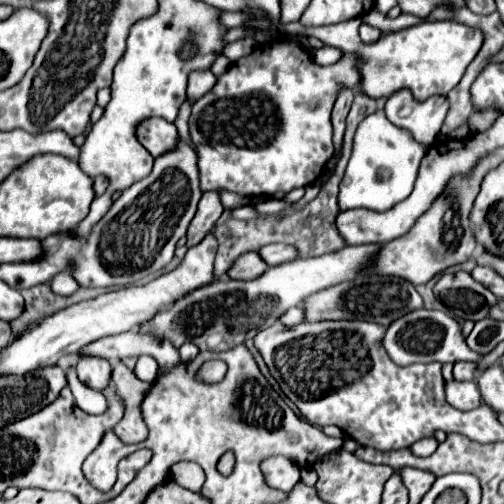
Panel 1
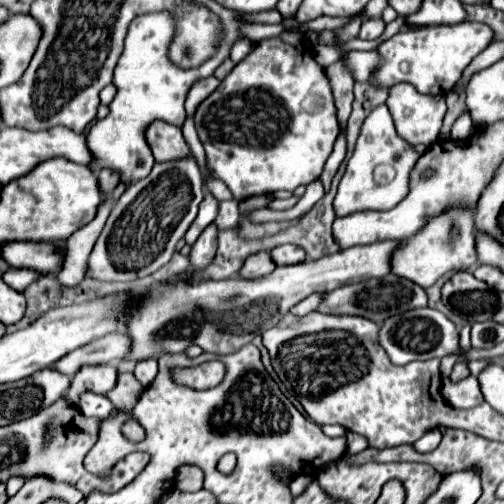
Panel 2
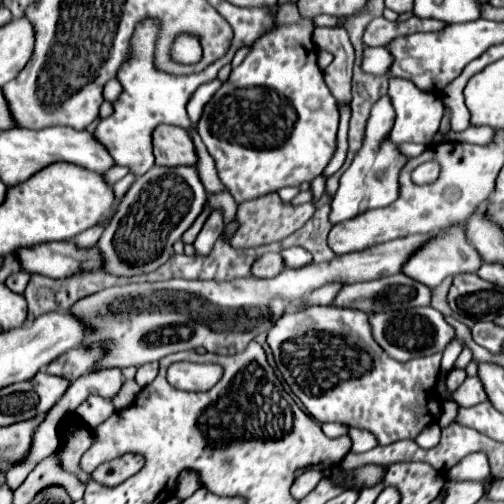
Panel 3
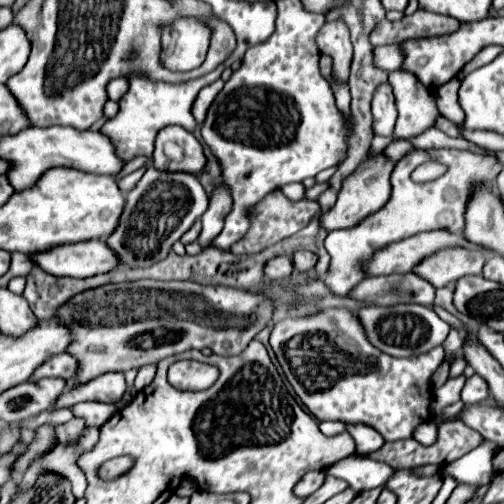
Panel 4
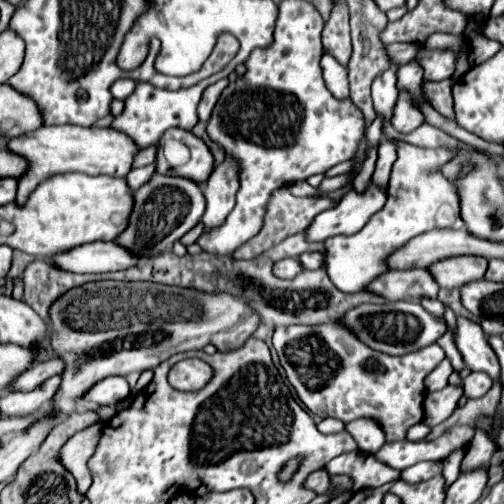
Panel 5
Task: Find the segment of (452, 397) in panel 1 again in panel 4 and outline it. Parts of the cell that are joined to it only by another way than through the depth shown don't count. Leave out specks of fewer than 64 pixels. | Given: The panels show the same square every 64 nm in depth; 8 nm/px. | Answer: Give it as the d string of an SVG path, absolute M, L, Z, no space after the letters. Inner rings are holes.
M474 374L472 378L468 378L466 384L464 384L464 388L462 388L460 400L464 404L478 404L478 402L482 402L486 398L488 398L488 384L478 374Z

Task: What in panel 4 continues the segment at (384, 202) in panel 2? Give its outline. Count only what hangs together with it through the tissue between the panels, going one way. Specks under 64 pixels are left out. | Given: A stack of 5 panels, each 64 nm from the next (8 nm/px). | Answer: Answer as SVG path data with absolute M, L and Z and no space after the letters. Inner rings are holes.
M382 84L372 100L372 132L376 136L388 136L394 130L396 122L396 106L394 106L394 94L390 84ZM382 152L378 154L368 154L366 160L354 170L354 174L350 174L344 182L342 188L338 192L338 200L336 204L320 218L320 226L326 232L332 230L340 230L340 228L352 228L356 226L362 218L366 218L368 214L380 210L392 196L392 184L390 184L390 174L392 168L396 166L394 160L386 158Z

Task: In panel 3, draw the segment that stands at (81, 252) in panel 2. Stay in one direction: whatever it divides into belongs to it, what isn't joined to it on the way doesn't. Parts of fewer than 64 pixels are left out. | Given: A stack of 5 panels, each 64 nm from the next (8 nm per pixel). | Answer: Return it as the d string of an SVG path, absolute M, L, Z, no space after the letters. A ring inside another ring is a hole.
M96 224L96 228L88 228L88 232L80 232L80 236L74 236L72 242L82 248L82 250L88 250L92 246L96 246L98 238L102 236L102 224Z

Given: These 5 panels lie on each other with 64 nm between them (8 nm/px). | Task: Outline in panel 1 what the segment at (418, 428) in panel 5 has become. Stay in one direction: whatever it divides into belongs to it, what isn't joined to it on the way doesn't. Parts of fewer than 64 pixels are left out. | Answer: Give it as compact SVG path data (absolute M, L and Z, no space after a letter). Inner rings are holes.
M432 436L430 438L422 438L414 446L410 446L410 450L414 452L414 456L430 456L436 448L438 448L438 442Z

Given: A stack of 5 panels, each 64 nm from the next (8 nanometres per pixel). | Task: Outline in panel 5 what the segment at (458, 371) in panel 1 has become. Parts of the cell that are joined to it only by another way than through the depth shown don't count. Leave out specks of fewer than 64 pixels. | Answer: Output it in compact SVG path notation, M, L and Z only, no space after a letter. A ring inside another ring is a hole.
M448 384L442 390L430 392L424 400L424 422L428 426L436 426L444 422L454 412L460 398L462 398L462 386Z

